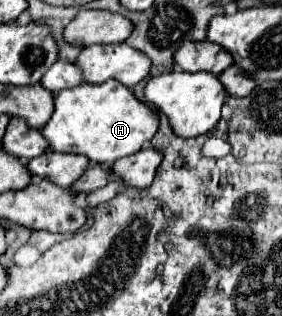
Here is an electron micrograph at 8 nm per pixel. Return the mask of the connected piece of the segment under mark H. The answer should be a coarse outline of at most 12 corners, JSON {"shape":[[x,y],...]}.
{"shape":[[110,79],[54,95],[48,151],[114,163],[158,115]]}

